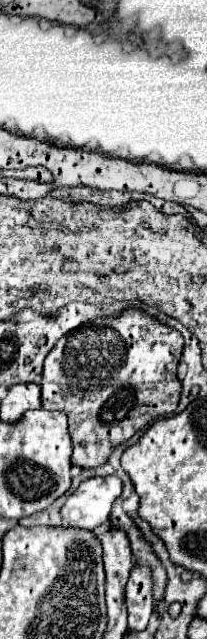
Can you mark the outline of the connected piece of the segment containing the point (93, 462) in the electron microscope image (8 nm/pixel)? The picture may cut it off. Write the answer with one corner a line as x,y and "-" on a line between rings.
127,309
115,319
89,321
57,341
43,365
41,403
45,411
57,409
69,417
69,435
73,441
71,463
75,467
95,469
105,465
117,443
129,441
139,429
177,409
181,395
181,383
177,379
181,351
183,337
175,329
137,309

